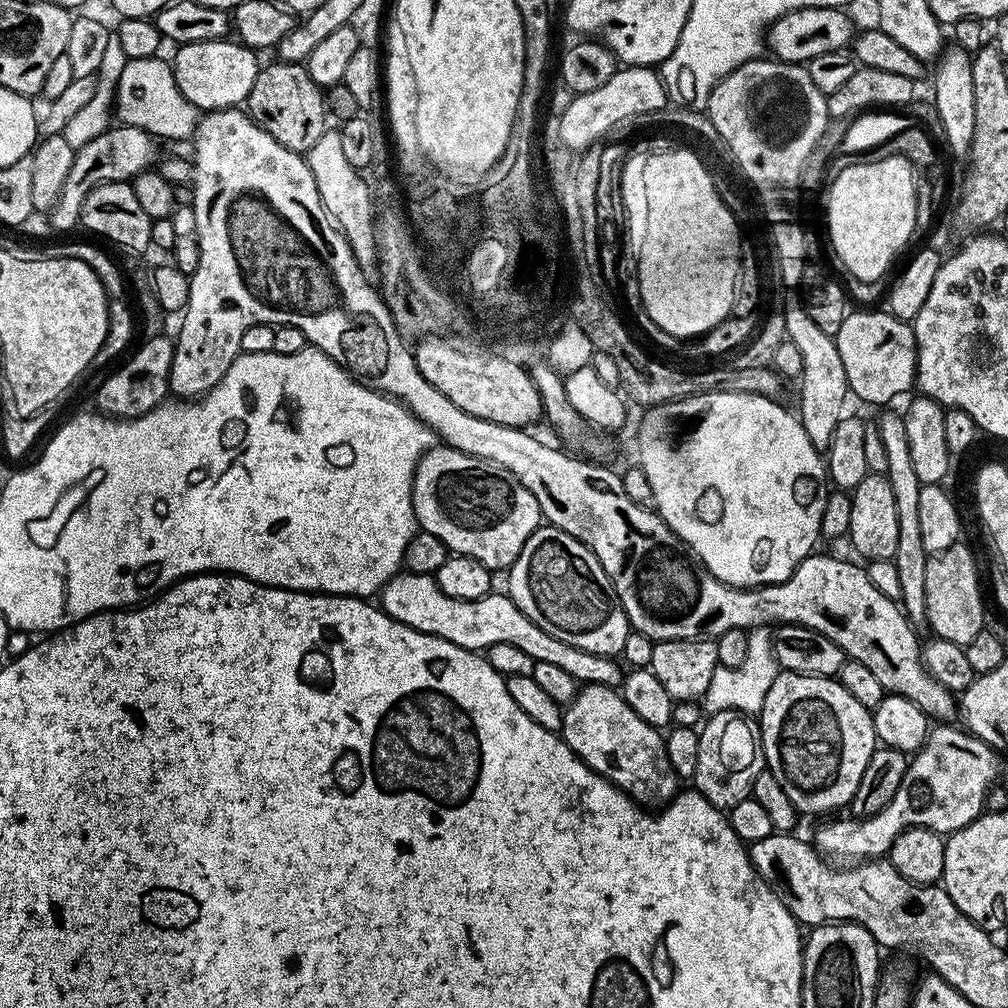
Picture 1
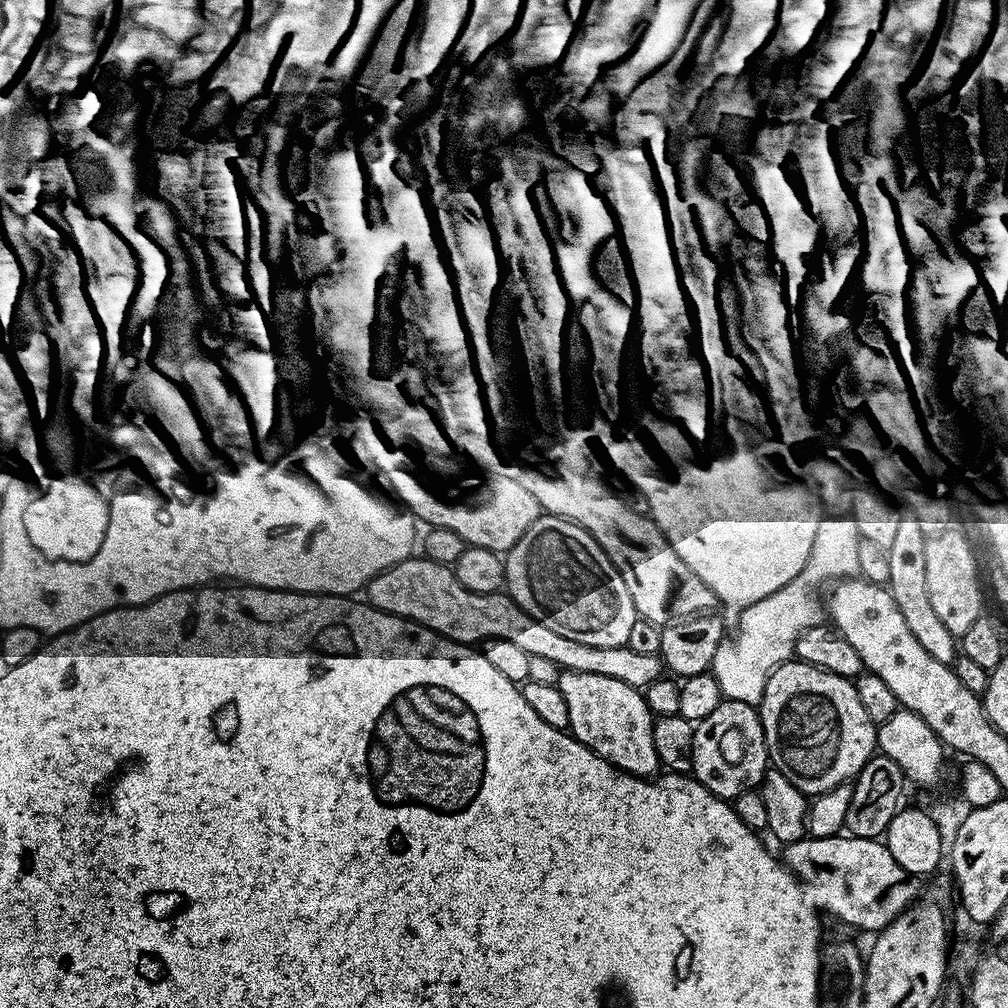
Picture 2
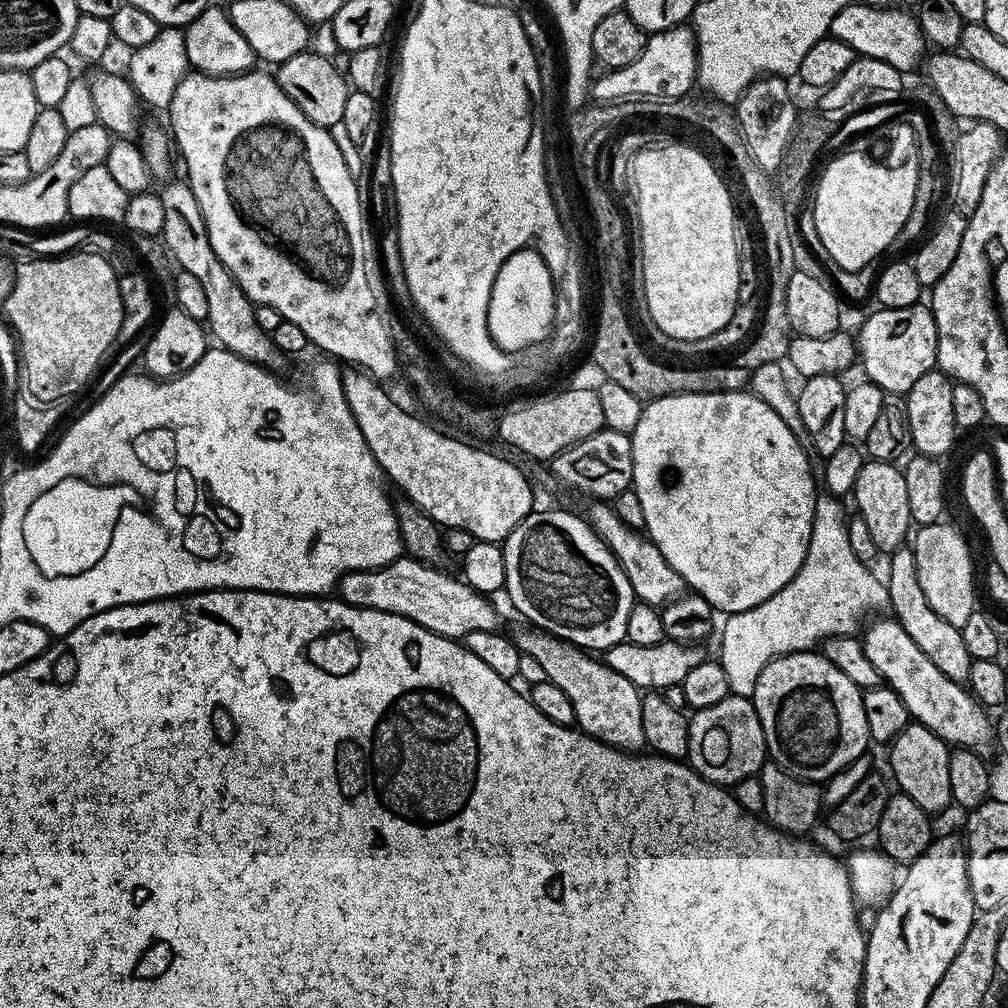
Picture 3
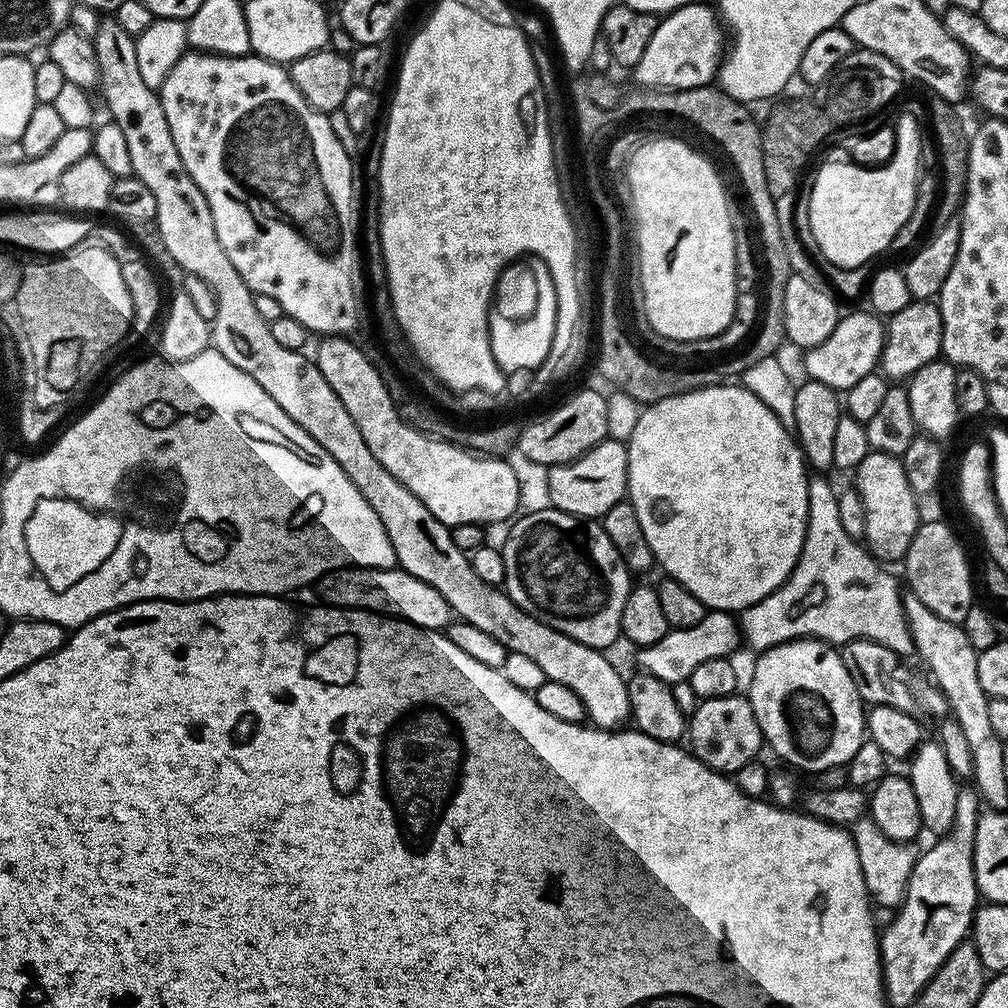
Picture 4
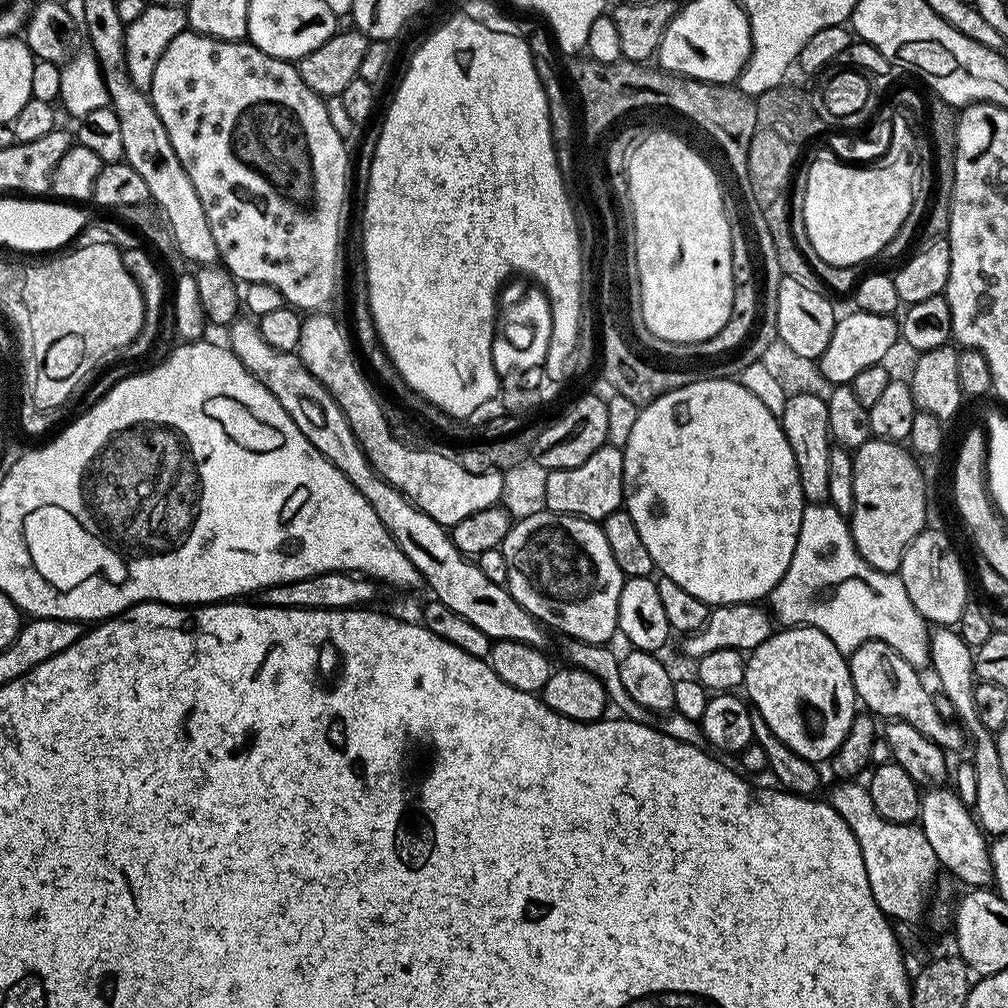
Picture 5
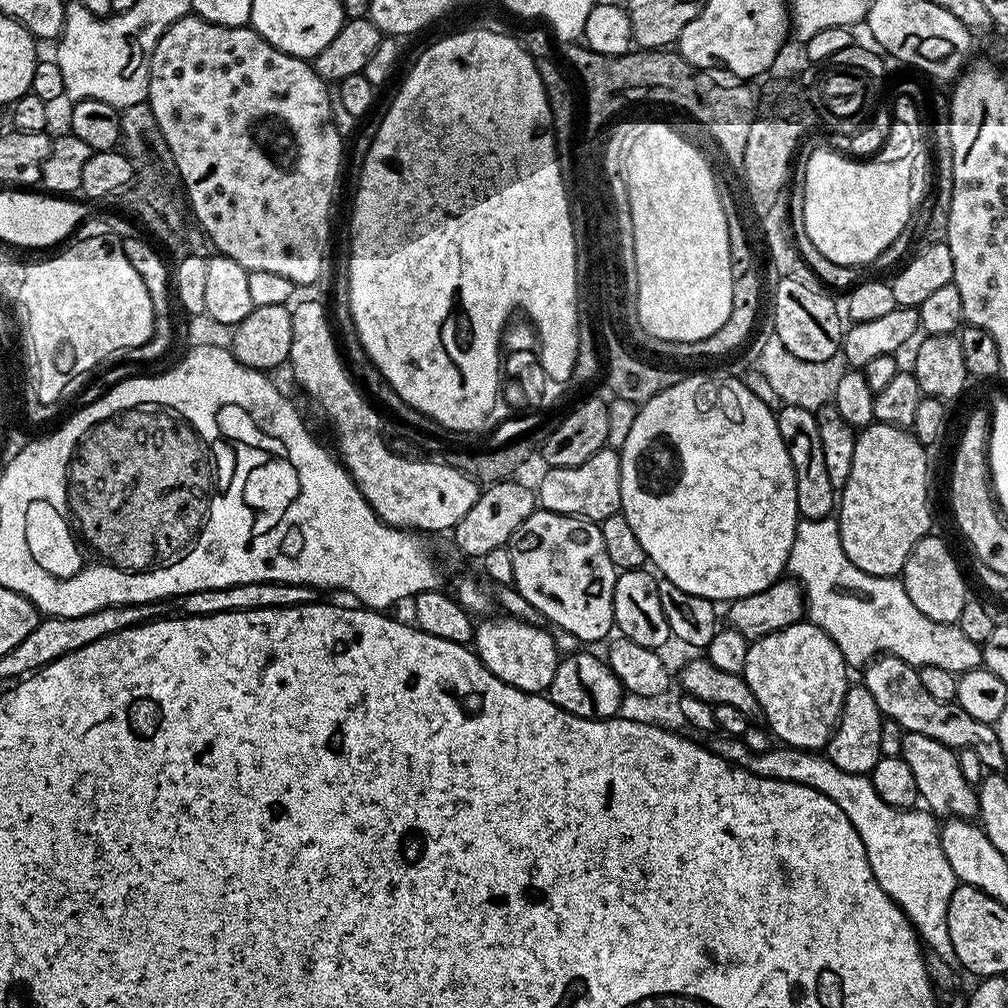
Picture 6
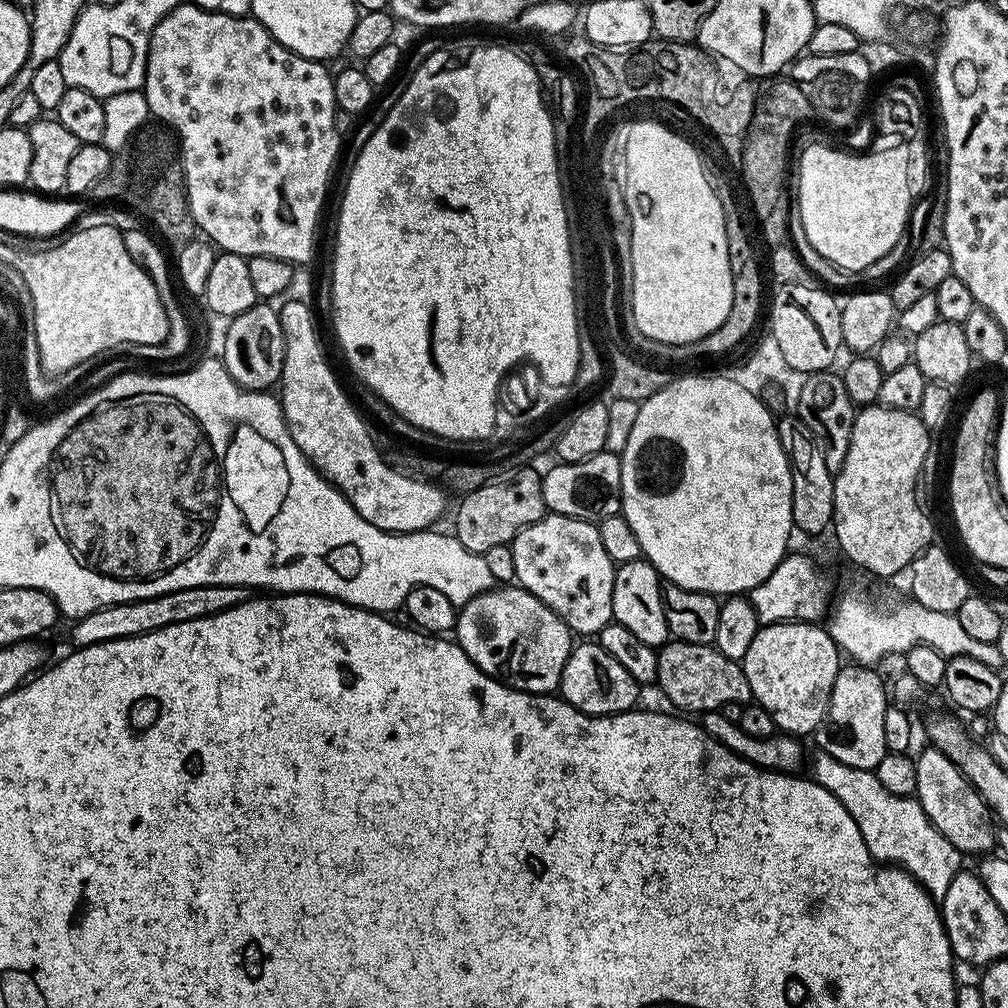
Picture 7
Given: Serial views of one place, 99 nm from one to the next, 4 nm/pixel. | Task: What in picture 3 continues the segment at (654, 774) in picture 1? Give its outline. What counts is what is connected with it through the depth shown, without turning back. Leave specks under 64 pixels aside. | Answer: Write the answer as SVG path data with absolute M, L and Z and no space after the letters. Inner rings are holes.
M524 628L511 629L513 642L523 655L533 656L542 665L547 683L558 686L558 690L570 698L572 714L579 731L625 752L635 753L643 749L641 689L636 688L627 678L622 678L622 674L610 670L610 666L591 651L579 648L568 640L559 640L543 628Z

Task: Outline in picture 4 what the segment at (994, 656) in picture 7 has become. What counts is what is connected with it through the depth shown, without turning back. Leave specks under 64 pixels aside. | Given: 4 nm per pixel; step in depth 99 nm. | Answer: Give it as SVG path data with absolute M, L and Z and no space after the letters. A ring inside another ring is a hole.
M816 474L808 482L808 525L806 538L800 551L798 562L781 588L775 588L766 598L754 606L745 608L739 613L738 623L743 639L757 653L766 651L788 640L799 640L804 637L823 640L833 646L843 646L849 640L877 640L894 650L901 658L913 655L912 639L908 623L904 617L902 588L881 566L861 541L850 538L838 519L838 492L832 489L827 475Z

